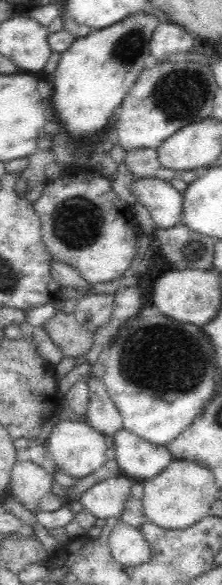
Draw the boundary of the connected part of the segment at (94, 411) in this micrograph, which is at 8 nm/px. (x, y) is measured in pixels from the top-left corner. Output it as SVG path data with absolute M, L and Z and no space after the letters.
M87 375L87 387L89 387L89 406L86 416L96 431L103 434L115 434L117 430L123 428L121 415L111 400L107 387L102 381L102 377Z

